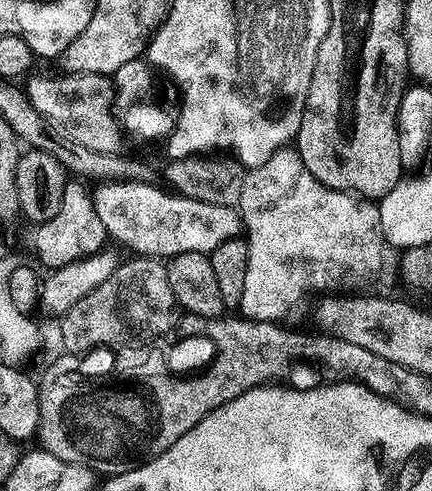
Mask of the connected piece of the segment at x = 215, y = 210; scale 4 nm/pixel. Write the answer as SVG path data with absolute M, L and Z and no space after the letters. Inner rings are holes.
M149 181L102 182L92 190L96 214L107 235L135 255L163 260L180 256L180 252L209 255L220 248L224 240L232 240L243 233L242 215L235 207L204 204L204 200L192 200L152 185Z

